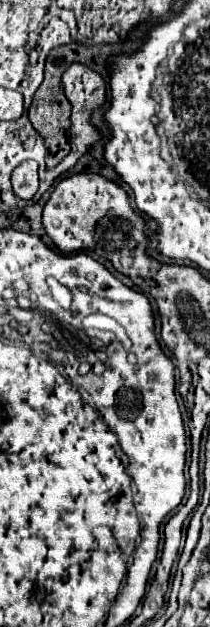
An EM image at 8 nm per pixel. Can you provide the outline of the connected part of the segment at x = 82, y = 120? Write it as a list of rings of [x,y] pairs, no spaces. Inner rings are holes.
[[[74,63],[74,65],[70,65],[64,72],[64,75],[62,75],[62,84],[66,97],[68,97],[72,106],[70,116],[71,151],[70,155],[68,155],[64,161],[60,161],[54,169],[50,169],[50,171],[44,169],[44,171],[42,171],[42,187],[40,187],[40,191],[46,191],[44,187],[50,187],[52,181],[54,181],[58,175],[62,175],[62,173],[68,171],[70,167],[74,167],[74,163],[76,163],[92,145],[96,145],[96,143],[102,139],[100,131],[92,125],[90,117],[92,117],[94,109],[98,109],[98,107],[102,107],[102,105],[106,103],[106,81],[104,81],[104,77],[98,75],[96,71],[84,67],[84,65]]]

